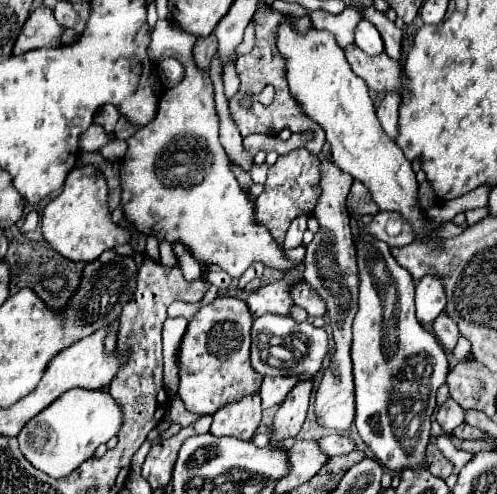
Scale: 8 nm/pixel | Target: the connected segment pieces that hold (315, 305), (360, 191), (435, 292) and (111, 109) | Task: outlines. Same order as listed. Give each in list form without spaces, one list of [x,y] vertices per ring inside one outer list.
[[[305,281],[297,283],[293,287],[293,301],[297,307],[303,307],[311,317],[325,317],[327,315],[327,307],[325,301],[319,297],[319,293],[315,289],[311,289]]]
[[[355,181],[353,187],[351,187],[351,193],[347,197],[347,207],[357,217],[361,217],[365,213],[371,213],[371,215],[377,215],[379,213],[379,207],[373,203],[367,187],[361,185],[359,181]]]
[[[425,275],[415,287],[415,303],[419,323],[429,327],[445,309],[445,293],[441,281],[437,277]]]
[[[105,105],[105,107],[95,115],[95,123],[103,125],[105,131],[113,133],[113,127],[115,127],[115,123],[117,123],[119,117],[121,117],[121,113],[119,113],[119,109],[117,109],[115,105]]]

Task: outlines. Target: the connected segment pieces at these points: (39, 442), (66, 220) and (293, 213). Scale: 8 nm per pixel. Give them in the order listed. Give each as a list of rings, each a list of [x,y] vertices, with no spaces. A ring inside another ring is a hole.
[[[71,389],[35,415],[17,435],[21,453],[33,467],[47,473],[49,477],[67,477],[83,461],[91,459],[95,449],[117,435],[123,423],[121,405],[109,395],[107,389],[85,391]]]
[[[77,165],[67,175],[61,193],[43,209],[41,229],[45,241],[63,257],[83,263],[97,259],[105,249],[129,243],[133,233],[129,225],[119,225],[111,221],[107,197],[107,181],[101,169],[95,165]]]
[[[305,147],[293,149],[287,155],[279,155],[279,159],[269,167],[267,181],[265,181],[265,191],[257,197],[255,201],[255,219],[263,227],[269,229],[273,239],[283,247],[285,233],[291,225],[291,221],[301,213],[301,211],[313,211],[317,197],[321,195],[319,189],[319,157],[307,151]]]

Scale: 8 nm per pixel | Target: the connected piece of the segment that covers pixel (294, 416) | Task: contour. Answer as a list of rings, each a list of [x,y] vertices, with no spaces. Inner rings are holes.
[[[299,379],[297,387],[289,391],[285,401],[281,403],[275,421],[273,421],[273,433],[275,441],[283,441],[287,437],[295,437],[305,421],[309,395],[313,389],[313,379]]]

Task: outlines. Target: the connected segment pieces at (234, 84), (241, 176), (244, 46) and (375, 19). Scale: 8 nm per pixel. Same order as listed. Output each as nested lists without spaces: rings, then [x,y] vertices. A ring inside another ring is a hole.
[[[227,63],[223,70],[224,93],[227,99],[231,99],[239,90],[240,80],[238,78],[235,63]]]
[[[231,163],[231,169],[233,169],[233,173],[235,173],[235,177],[237,177],[237,181],[241,183],[241,187],[245,189],[245,193],[249,195],[249,199],[251,201],[255,201],[255,197],[249,193],[249,187],[253,185],[253,181],[251,181],[251,175],[249,175],[249,171],[245,171],[245,169],[241,169],[237,163]]]
[[[251,21],[251,23],[249,23],[249,27],[245,29],[243,43],[241,43],[241,47],[237,47],[236,49],[237,57],[241,57],[241,55],[249,53],[253,47],[255,47],[255,21]]]
[[[373,7],[365,9],[363,15],[365,15],[367,21],[371,21],[371,23],[379,29],[379,33],[381,33],[381,37],[383,37],[383,43],[385,43],[385,53],[387,53],[391,59],[401,61],[403,31],[401,31],[399,27],[395,27],[395,23],[391,23],[383,13],[375,11]]]

